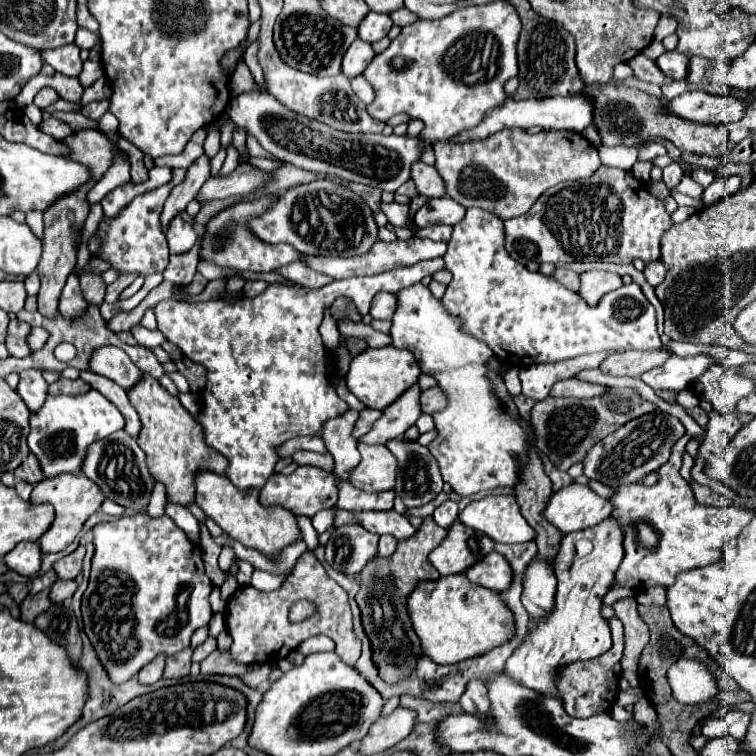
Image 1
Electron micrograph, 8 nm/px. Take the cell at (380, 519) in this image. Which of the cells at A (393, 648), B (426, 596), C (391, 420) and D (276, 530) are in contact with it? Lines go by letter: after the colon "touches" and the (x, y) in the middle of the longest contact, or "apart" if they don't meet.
A: touches (409, 537)
B: apart
C: apart
D: apart

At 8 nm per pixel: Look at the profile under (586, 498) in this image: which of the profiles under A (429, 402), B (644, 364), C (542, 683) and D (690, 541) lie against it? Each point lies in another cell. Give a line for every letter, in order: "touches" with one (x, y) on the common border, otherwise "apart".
A: apart
B: apart
C: touches (588, 526)
D: touches (613, 506)

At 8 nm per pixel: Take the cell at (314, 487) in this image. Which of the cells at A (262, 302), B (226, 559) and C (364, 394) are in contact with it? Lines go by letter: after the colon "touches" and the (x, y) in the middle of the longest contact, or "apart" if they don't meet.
A: touches (266, 482)
B: apart
C: apart

